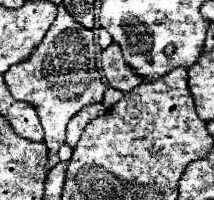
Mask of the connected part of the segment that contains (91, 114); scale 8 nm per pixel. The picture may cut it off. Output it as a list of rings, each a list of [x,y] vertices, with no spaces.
[[[94,103],[94,105],[86,107],[86,109],[80,109],[80,111],[70,119],[70,123],[68,123],[66,143],[68,143],[70,147],[76,147],[78,139],[80,139],[80,135],[82,135],[82,131],[84,131],[84,127],[86,127],[86,123],[92,121],[94,117],[98,117],[98,115],[104,115],[104,111],[106,111],[106,109],[104,109],[102,103]]]

